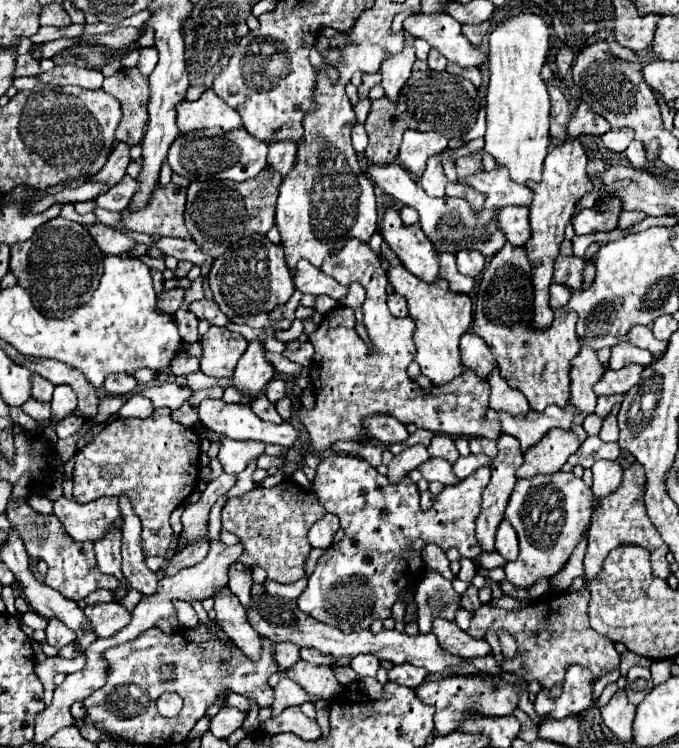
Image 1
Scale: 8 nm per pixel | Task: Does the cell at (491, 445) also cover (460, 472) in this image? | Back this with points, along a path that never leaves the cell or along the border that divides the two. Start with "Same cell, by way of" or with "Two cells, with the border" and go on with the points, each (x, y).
Two cells, with the border (470, 453), (478, 455), (485, 454), (485, 456), (488, 456), (490, 458), (490, 461)

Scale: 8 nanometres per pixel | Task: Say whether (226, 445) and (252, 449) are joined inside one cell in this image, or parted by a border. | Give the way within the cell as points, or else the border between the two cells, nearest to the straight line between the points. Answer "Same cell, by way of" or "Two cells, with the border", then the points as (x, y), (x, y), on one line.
Same cell, by way of (239, 446)

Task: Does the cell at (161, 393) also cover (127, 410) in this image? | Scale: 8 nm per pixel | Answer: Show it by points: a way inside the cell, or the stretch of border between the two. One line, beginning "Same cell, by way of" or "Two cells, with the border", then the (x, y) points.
Two cells, with the border (136, 391), (141, 396), (144, 396), (145, 398), (151, 400), (153, 406), (156, 409)

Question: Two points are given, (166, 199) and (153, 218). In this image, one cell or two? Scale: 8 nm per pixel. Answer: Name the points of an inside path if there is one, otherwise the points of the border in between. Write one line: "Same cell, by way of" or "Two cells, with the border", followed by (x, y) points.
Same cell, by way of (161, 212)

